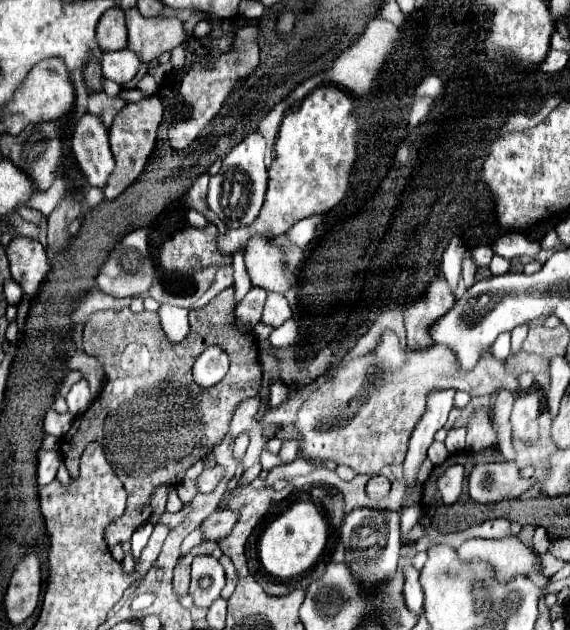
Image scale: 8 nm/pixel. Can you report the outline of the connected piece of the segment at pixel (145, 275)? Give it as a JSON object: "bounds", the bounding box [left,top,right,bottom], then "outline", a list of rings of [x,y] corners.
{"bounds":[96,229,154,297],"outline":[[[134,229],[126,237],[122,237],[122,241],[116,243],[116,247],[106,257],[100,275],[96,275],[96,287],[114,297],[136,297],[148,291],[152,281],[154,281],[154,263],[148,255],[146,233],[142,229]]]}

